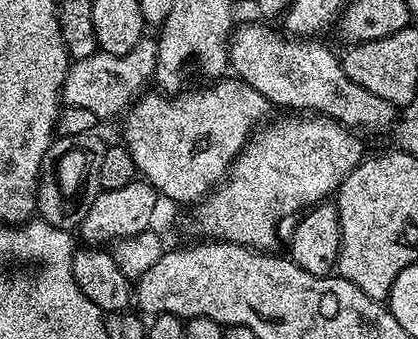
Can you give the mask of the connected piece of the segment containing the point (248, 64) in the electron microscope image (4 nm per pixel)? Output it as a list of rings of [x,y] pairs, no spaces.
[[[239,25],[231,33],[229,65],[237,77],[267,98],[271,107],[287,106],[290,112],[313,112],[332,118],[355,132],[389,131],[395,125],[395,106],[388,100],[380,100],[380,96],[368,92],[368,88],[352,84],[344,72],[341,57],[337,53],[334,55],[322,40],[277,34],[270,27],[273,25],[262,25],[266,26]]]

